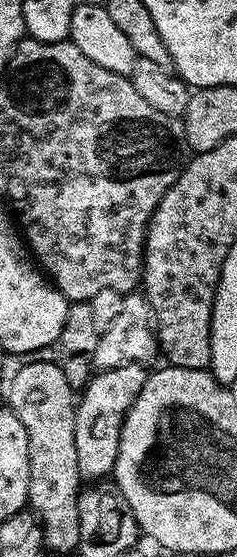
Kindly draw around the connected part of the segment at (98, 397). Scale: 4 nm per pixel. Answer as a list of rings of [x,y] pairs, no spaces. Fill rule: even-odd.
[[[130,362],[128,366],[114,366],[99,370],[83,387],[75,407],[75,443],[77,468],[83,480],[103,480],[114,471],[121,444],[123,418],[137,400],[149,373],[146,365]],[[91,478],[91,479],[87,479]]]

